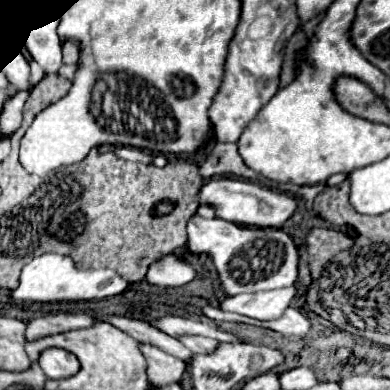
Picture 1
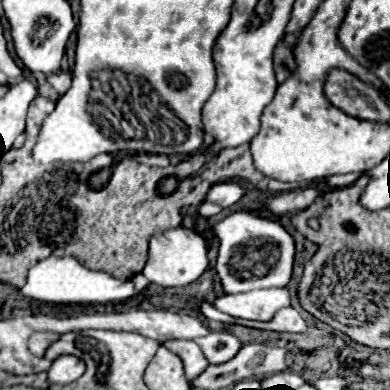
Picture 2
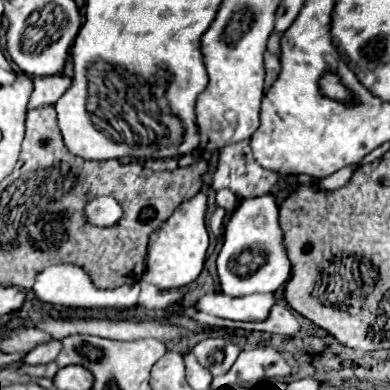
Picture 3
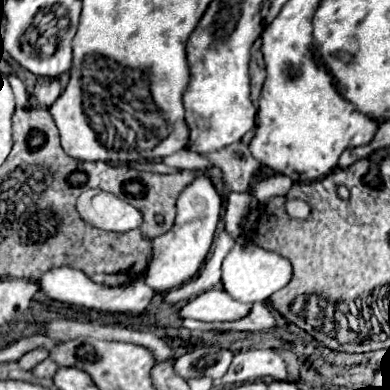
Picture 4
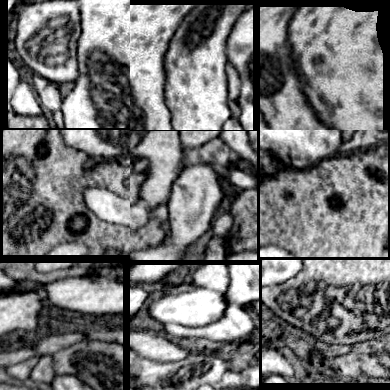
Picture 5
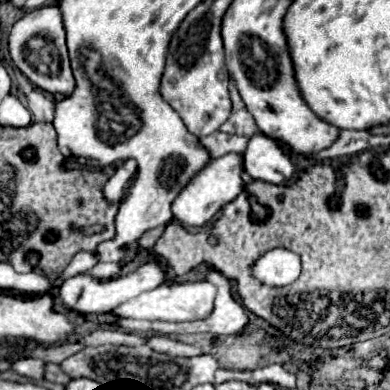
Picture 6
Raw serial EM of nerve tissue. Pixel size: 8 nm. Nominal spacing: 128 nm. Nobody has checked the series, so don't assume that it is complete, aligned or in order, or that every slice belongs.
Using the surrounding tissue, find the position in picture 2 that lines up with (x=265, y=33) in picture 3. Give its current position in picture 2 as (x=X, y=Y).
(x=264, y=35)

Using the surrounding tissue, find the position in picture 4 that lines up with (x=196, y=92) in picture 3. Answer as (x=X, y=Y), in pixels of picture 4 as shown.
(x=196, y=93)

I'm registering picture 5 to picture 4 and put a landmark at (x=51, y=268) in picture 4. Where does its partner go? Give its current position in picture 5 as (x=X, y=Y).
(x=44, y=273)

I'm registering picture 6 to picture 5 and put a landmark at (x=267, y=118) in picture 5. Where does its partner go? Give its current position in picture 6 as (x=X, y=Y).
(x=277, y=108)

